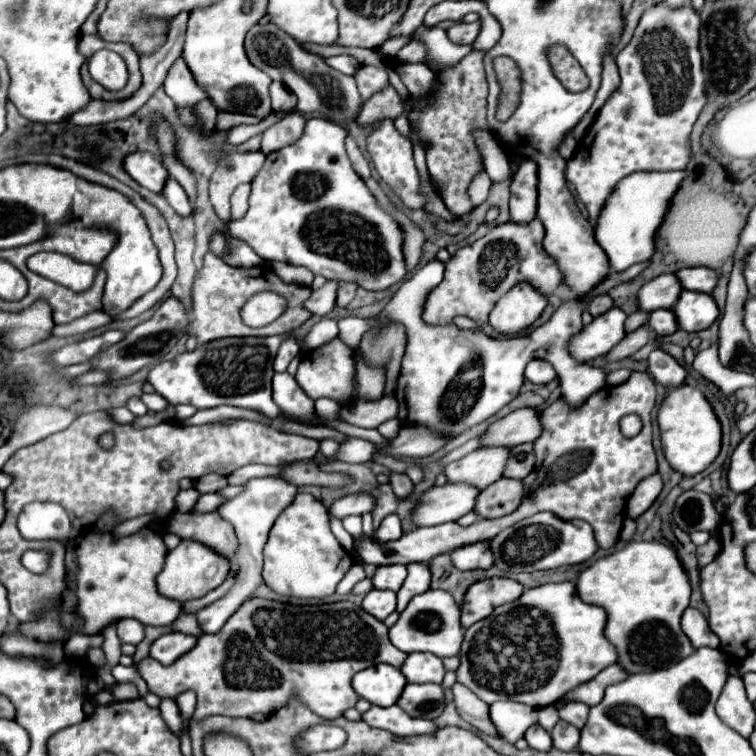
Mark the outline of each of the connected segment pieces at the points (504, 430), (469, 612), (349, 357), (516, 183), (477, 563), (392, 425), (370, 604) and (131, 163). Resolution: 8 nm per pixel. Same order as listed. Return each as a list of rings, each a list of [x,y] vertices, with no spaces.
[[[521,408],[505,418],[499,418],[479,436],[481,446],[505,446],[513,448],[517,444],[533,442],[541,434],[539,414],[533,408]]]
[[[487,578],[469,586],[461,604],[461,626],[469,628],[487,618],[497,606],[513,602],[521,594],[523,586],[511,578]]]
[[[337,336],[331,342],[309,350],[299,364],[299,370],[295,374],[299,386],[305,390],[305,394],[311,400],[319,400],[319,398],[331,398],[337,404],[347,404],[353,402],[353,376],[355,376],[355,362],[353,362],[353,350]]]
[[[523,160],[511,180],[511,220],[529,222],[537,212],[537,168],[531,160]]]
[[[477,542],[467,548],[457,548],[451,552],[451,562],[459,570],[485,570],[493,566],[493,554],[489,542]]]
[[[393,418],[393,420],[387,420],[385,424],[381,424],[377,430],[385,436],[385,438],[389,438],[389,440],[395,440],[397,438],[397,432],[399,432],[399,428],[401,428],[401,424],[399,424],[399,420],[397,418]]]
[[[371,590],[365,598],[361,608],[375,616],[377,620],[383,620],[389,628],[397,622],[399,614],[395,610],[395,592],[393,590]]]
[[[135,152],[129,154],[125,158],[125,170],[129,172],[129,176],[133,176],[133,180],[137,180],[143,188],[161,194],[165,188],[165,182],[169,178],[167,168],[163,166],[163,162],[149,154],[149,152]]]

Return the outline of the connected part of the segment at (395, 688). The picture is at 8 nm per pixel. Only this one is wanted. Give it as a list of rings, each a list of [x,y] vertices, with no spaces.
[[[389,664],[365,668],[353,676],[353,690],[359,698],[365,698],[375,706],[393,706],[405,684],[407,680],[401,670]]]

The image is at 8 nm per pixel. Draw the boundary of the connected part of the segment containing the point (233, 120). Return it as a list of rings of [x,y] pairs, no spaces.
[[[219,110],[217,112],[217,130],[229,130],[233,126],[239,126],[239,124],[257,124],[259,120],[255,116],[247,116],[247,114],[233,114],[233,112],[223,112]]]

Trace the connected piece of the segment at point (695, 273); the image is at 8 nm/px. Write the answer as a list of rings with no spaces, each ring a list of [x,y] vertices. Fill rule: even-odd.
[[[681,268],[675,272],[681,288],[685,286],[713,286],[717,284],[717,274],[709,268]]]

